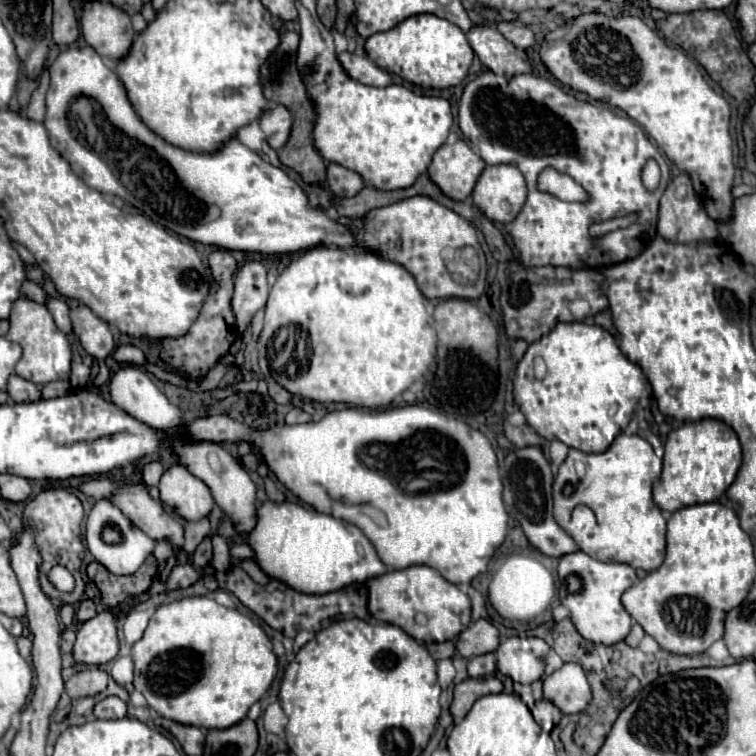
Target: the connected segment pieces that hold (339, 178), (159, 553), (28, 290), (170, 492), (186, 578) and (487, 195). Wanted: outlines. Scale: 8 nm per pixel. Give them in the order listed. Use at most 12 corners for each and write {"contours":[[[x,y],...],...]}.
{"contours":[[[336,163],[326,165],[328,189],[354,197],[364,187],[358,173]],[[168,539],[156,543],[154,557],[164,563],[174,547]],[[30,281],[22,283],[20,293],[44,303],[46,291]],[[182,465],[160,479],[160,499],[186,521],[206,517],[210,489]],[[176,565],[168,575],[168,589],[186,589],[200,579],[196,567]],[[486,165],[472,199],[510,223],[526,201],[514,165]]]}

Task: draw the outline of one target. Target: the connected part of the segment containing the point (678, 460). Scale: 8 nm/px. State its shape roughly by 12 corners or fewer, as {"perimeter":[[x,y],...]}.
{"perimeter":[[718,419],[684,423],[664,443],[654,503],[718,501],[742,449]]}

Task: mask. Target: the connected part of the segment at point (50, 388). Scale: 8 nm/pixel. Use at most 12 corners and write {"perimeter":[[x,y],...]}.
{"perimeter":[[52,381],[42,387],[42,399],[70,393],[68,381]]}

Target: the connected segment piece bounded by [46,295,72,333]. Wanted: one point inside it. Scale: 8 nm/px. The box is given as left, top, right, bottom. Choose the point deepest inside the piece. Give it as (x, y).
(58, 308)

